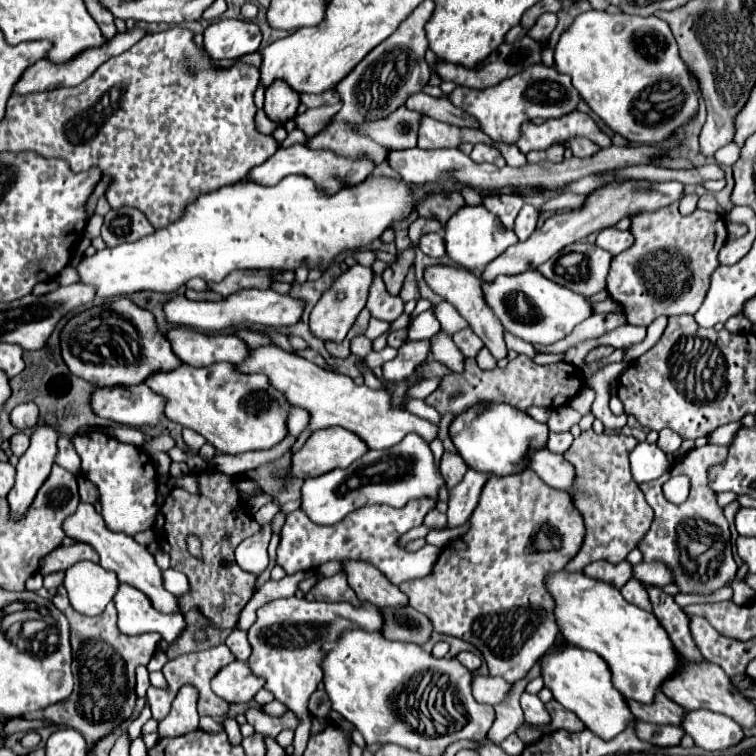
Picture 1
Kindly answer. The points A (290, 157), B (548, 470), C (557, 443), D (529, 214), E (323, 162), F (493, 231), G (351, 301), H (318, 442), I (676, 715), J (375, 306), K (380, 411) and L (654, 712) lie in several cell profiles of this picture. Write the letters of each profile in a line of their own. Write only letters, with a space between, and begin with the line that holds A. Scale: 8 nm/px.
A E
B
C
D
F
G
H
I L
J
K

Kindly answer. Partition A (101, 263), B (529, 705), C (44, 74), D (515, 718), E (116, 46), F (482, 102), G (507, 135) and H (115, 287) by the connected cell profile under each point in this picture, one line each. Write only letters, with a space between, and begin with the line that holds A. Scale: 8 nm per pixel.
A H
B
C E
D
F G

